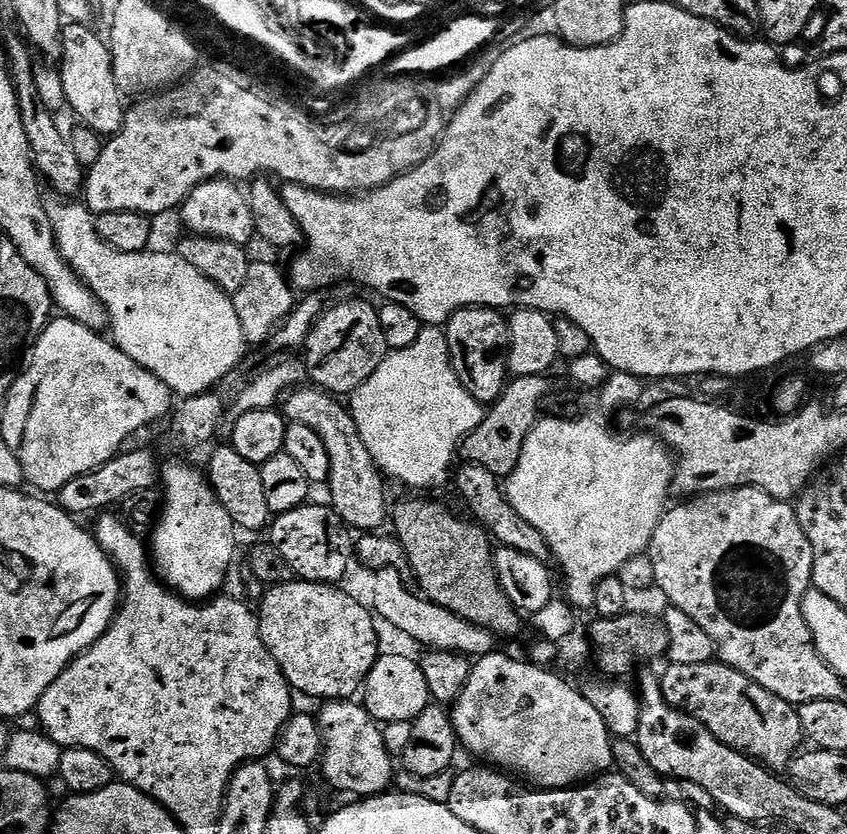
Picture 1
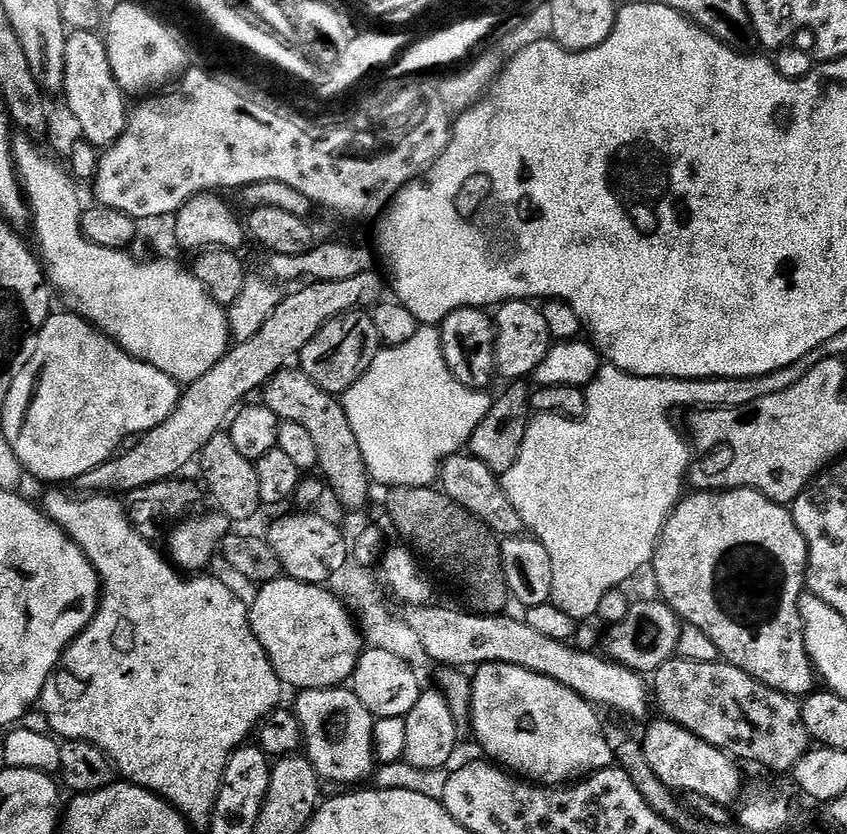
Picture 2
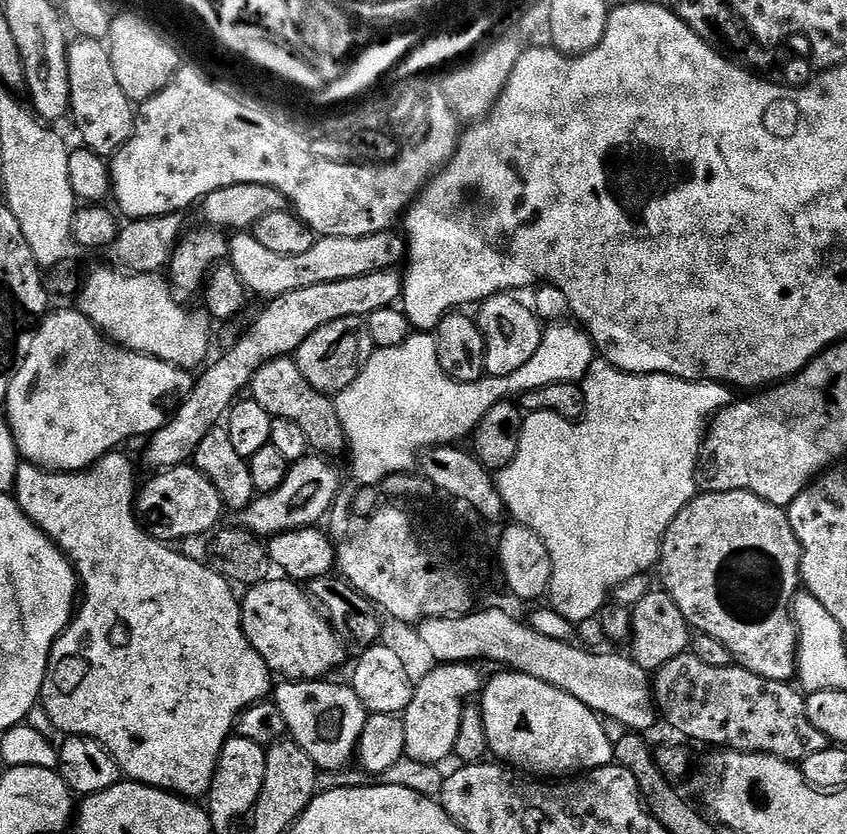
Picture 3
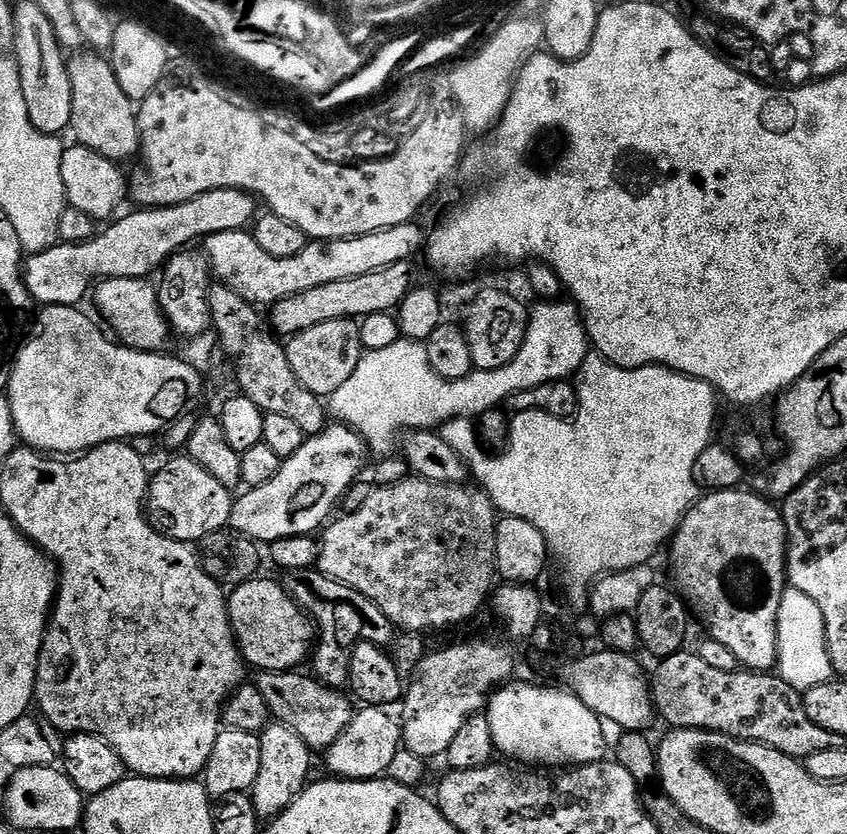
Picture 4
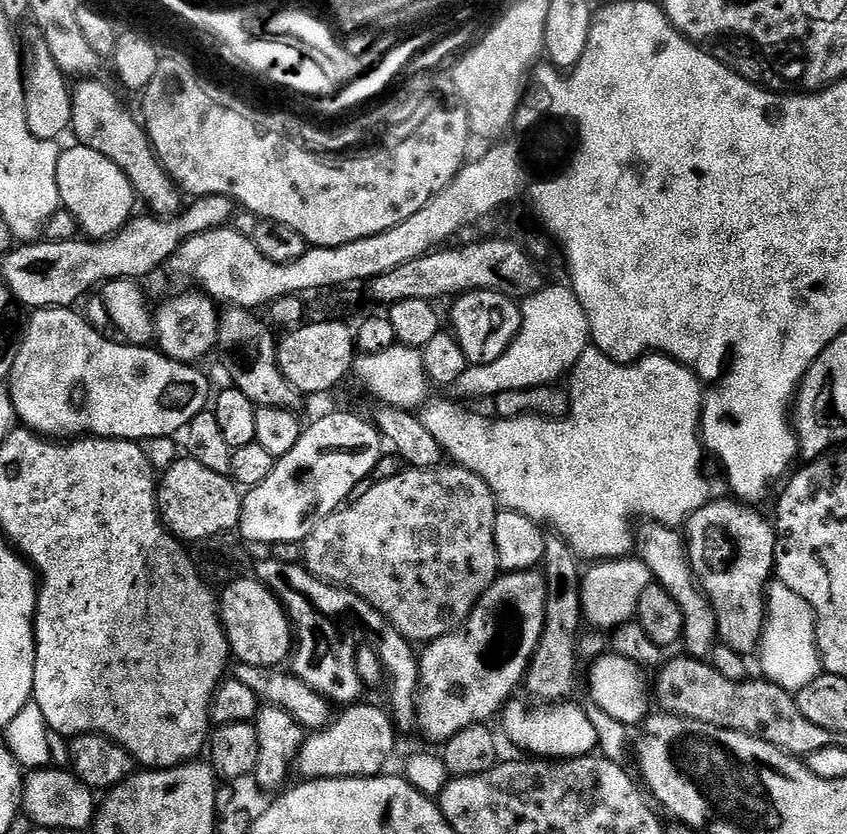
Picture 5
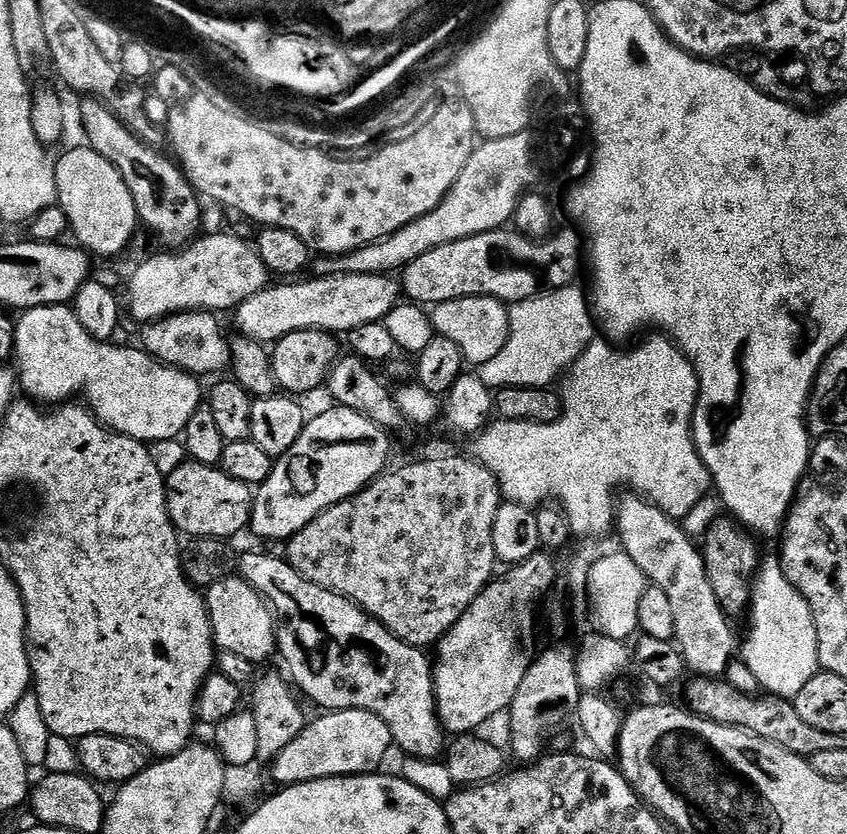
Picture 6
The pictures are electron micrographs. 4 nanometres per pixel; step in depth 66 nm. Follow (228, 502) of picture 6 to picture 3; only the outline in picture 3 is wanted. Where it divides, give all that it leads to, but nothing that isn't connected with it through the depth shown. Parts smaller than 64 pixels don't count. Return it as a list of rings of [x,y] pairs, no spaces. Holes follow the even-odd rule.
[[[191,463],[157,471],[145,484],[143,481],[139,485],[136,494],[137,522],[149,536],[161,542],[188,540],[191,536],[207,537],[220,524],[220,515],[225,512],[222,498],[218,490],[214,490],[214,482]]]

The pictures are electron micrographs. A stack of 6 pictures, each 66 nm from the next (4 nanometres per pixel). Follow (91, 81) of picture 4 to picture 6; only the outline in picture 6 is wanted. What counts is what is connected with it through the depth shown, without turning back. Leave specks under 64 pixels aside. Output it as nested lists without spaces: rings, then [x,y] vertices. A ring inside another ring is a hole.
[[[91,98],[83,101],[80,108],[80,124],[84,127],[87,147],[102,154],[118,170],[125,179],[130,194],[133,195],[137,207],[139,223],[156,235],[159,247],[164,250],[179,250],[188,247],[197,239],[200,228],[201,197],[190,181],[184,177],[175,159],[167,155],[159,156],[153,145],[145,144],[139,136],[135,136],[111,108],[103,100]]]

